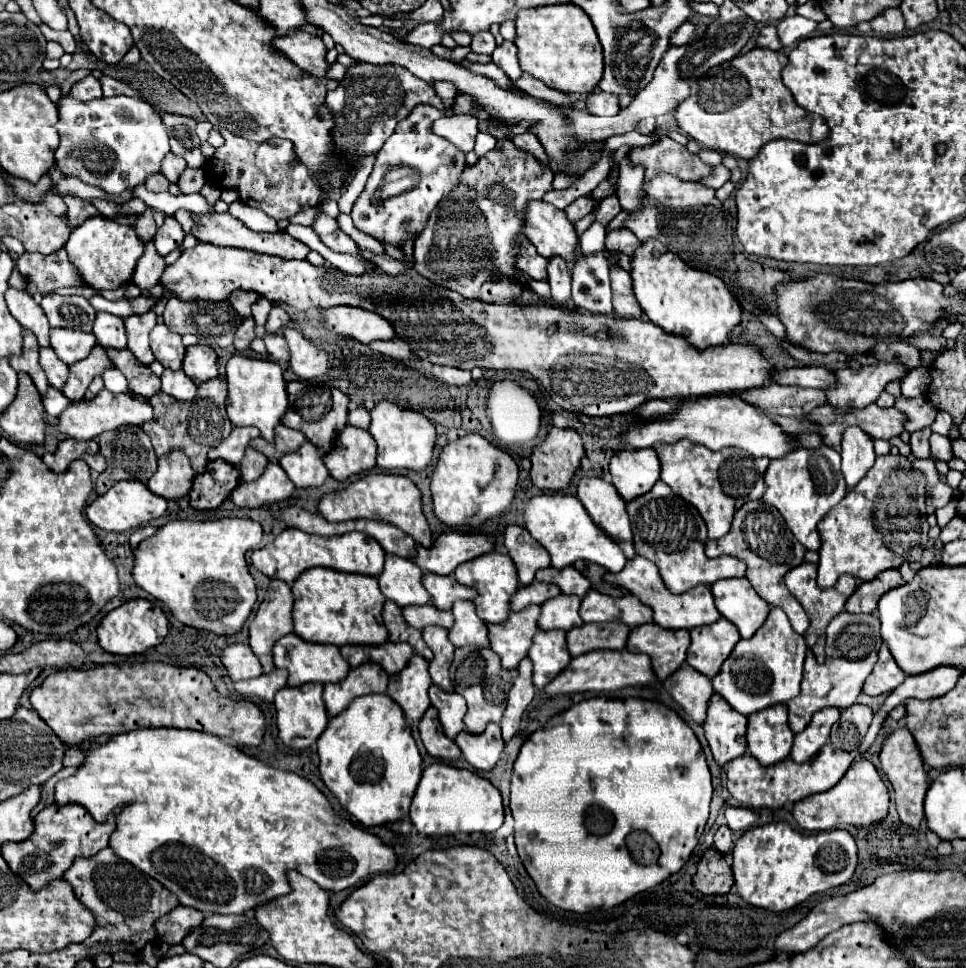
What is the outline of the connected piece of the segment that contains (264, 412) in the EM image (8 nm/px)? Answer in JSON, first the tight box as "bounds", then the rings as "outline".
{"bounds":[227,355,289,441],"outline":[[[233,355],[227,361],[227,383],[229,383],[227,415],[229,415],[231,423],[235,427],[253,425],[261,431],[261,437],[265,441],[273,441],[273,429],[275,429],[275,425],[281,423],[281,417],[289,407],[281,367],[273,361]]]}

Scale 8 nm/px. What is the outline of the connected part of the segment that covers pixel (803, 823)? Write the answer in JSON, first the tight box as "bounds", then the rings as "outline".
{"bounds":[793,759,889,831],"outline":[[[867,759],[855,761],[843,779],[829,791],[811,795],[793,807],[793,817],[803,831],[829,831],[829,829],[845,829],[849,825],[865,827],[875,821],[881,821],[889,811],[889,791],[881,781],[879,771]]]}

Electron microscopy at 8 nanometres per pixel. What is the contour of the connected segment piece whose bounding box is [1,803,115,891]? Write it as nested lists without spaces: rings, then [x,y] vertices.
[[[67,803],[67,805],[49,805],[45,807],[37,817],[35,817],[35,831],[29,839],[21,841],[21,843],[5,843],[3,849],[3,857],[7,861],[7,865],[11,867],[13,873],[21,875],[27,883],[31,883],[31,889],[39,891],[43,889],[49,881],[53,879],[61,879],[63,873],[73,865],[73,861],[77,857],[91,857],[95,853],[99,853],[101,849],[105,849],[109,845],[109,837],[115,831],[115,813],[111,813],[103,823],[97,823],[87,809],[83,809],[83,805],[77,803]]]

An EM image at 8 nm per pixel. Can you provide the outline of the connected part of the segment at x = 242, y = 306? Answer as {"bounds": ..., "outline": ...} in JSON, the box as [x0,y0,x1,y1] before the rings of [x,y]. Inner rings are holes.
{"bounds":[229,291,259,317],"outline":[[[233,291],[229,297],[229,303],[233,305],[233,309],[241,315],[241,317],[249,317],[251,315],[251,305],[259,299],[259,295],[255,291]]]}

